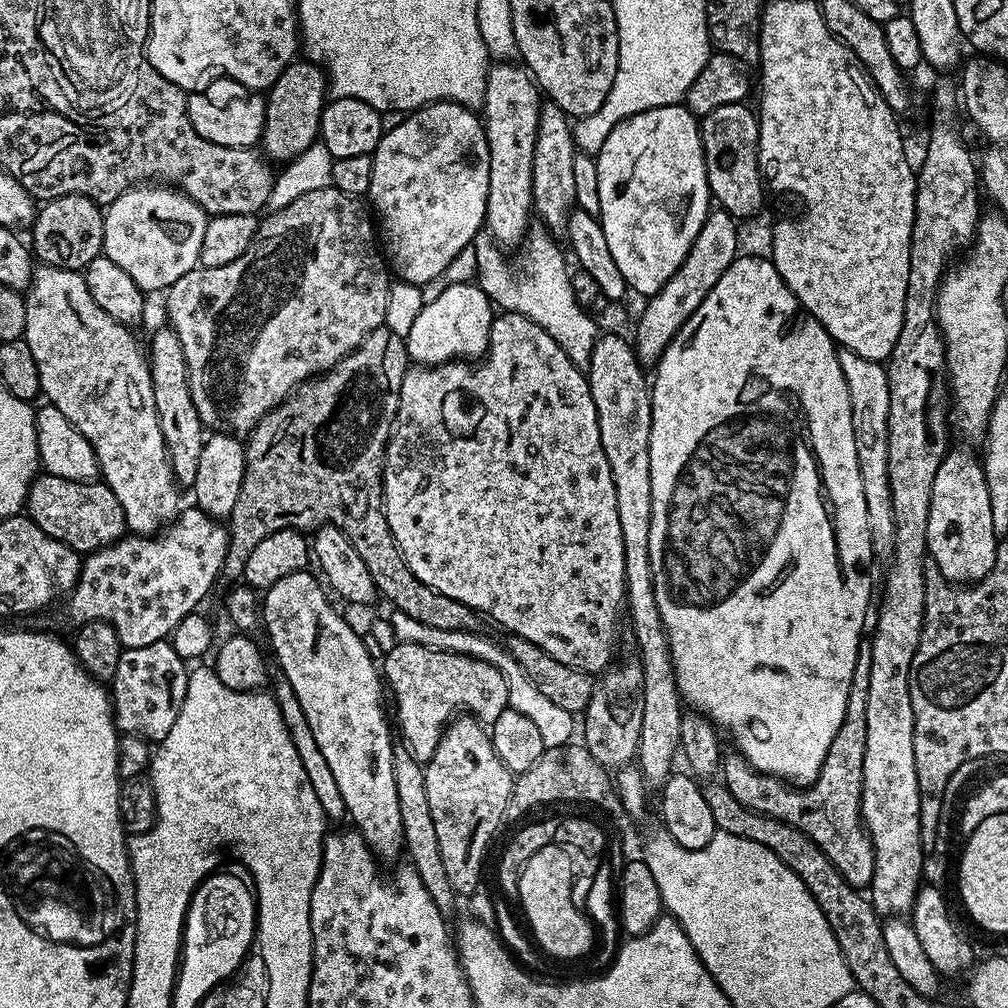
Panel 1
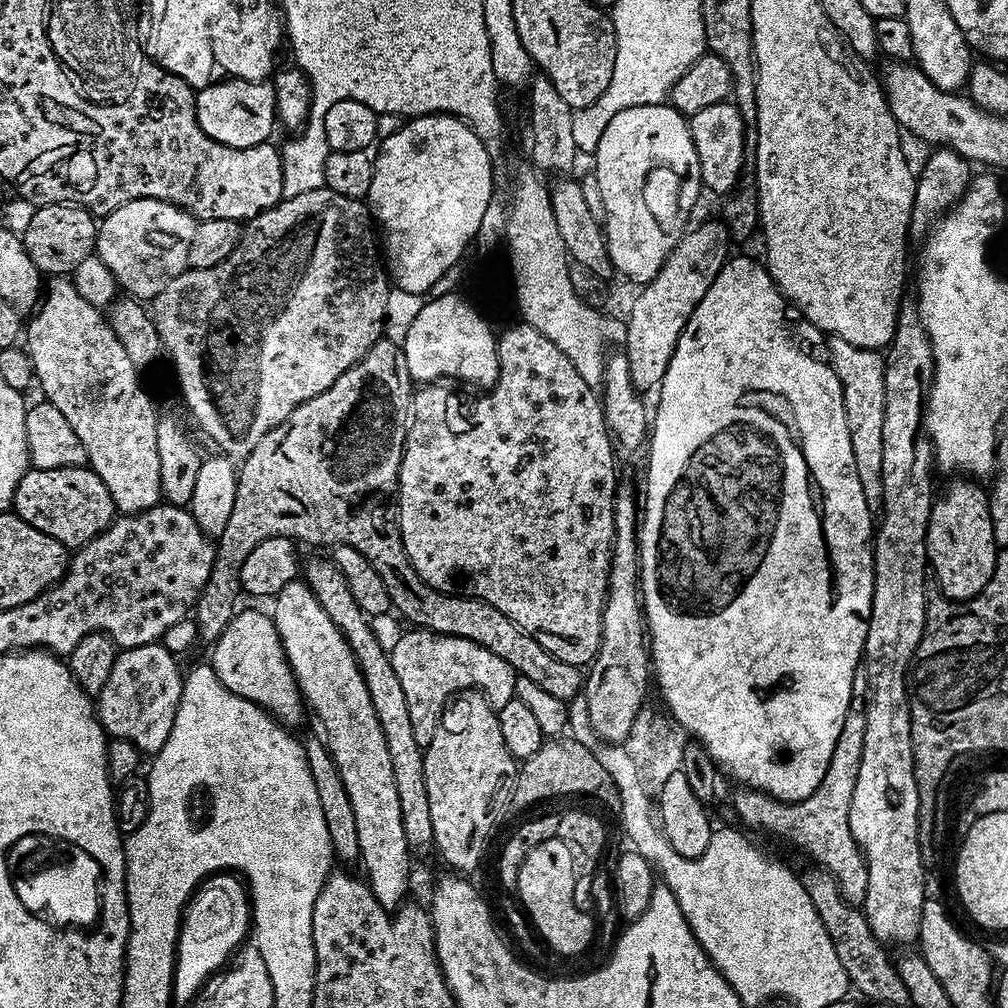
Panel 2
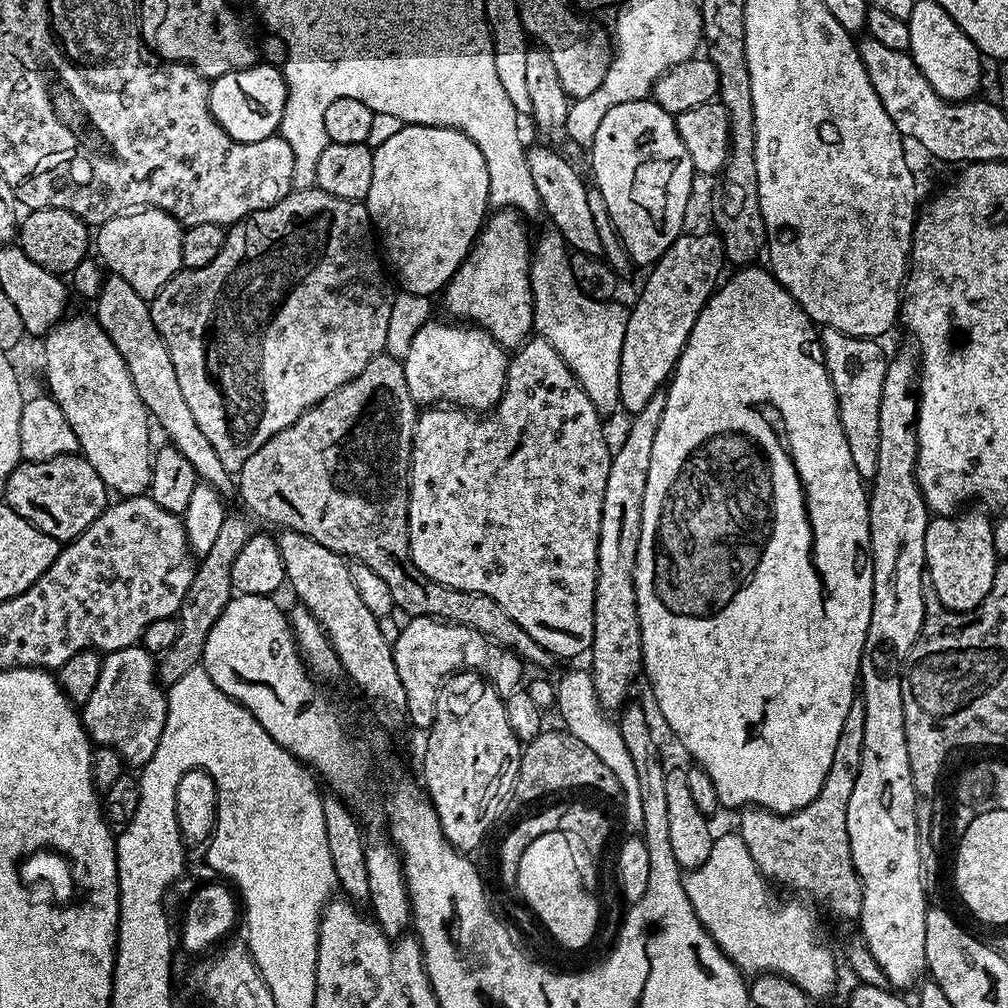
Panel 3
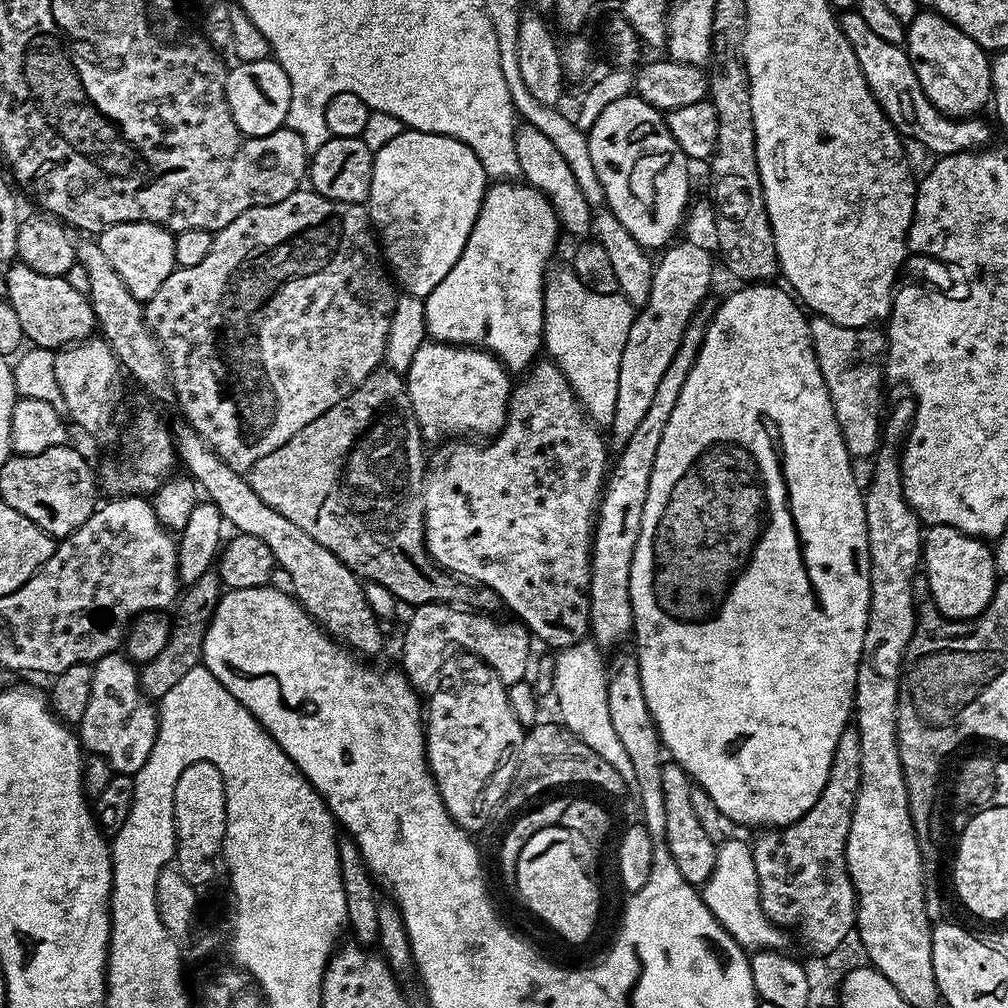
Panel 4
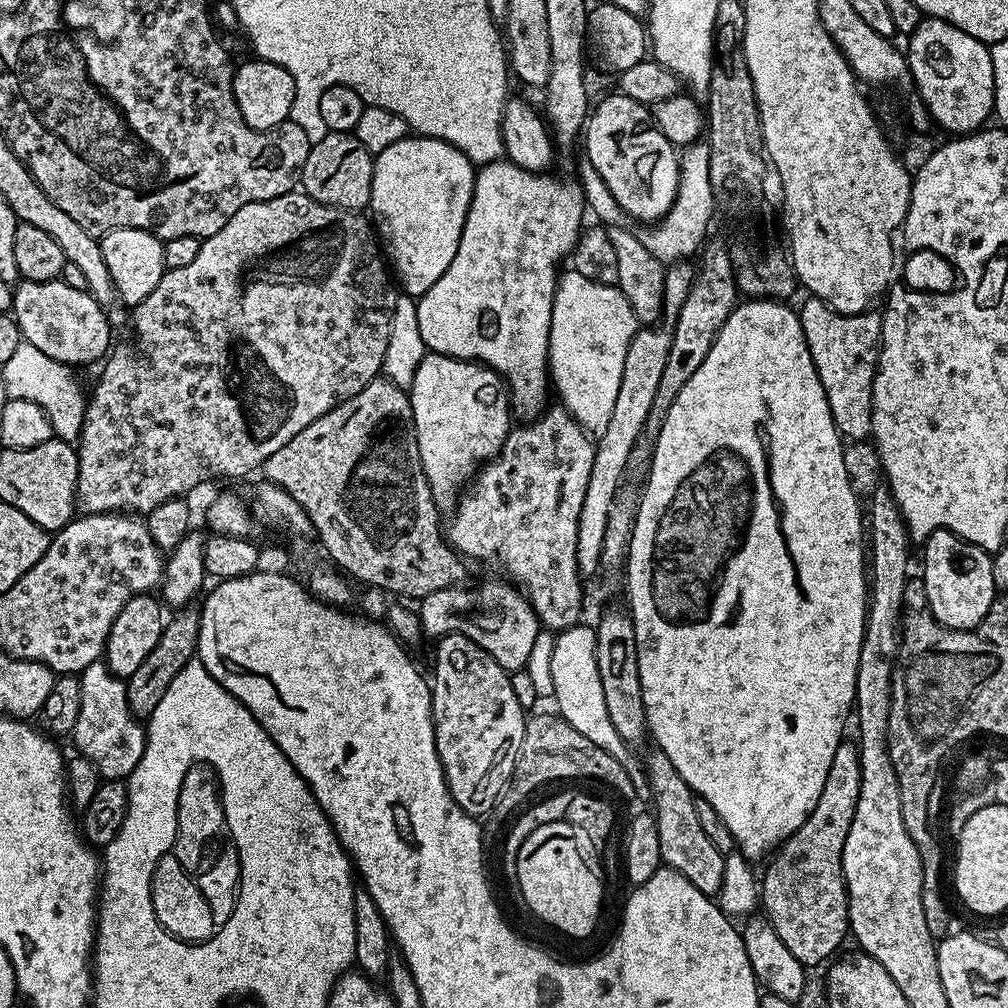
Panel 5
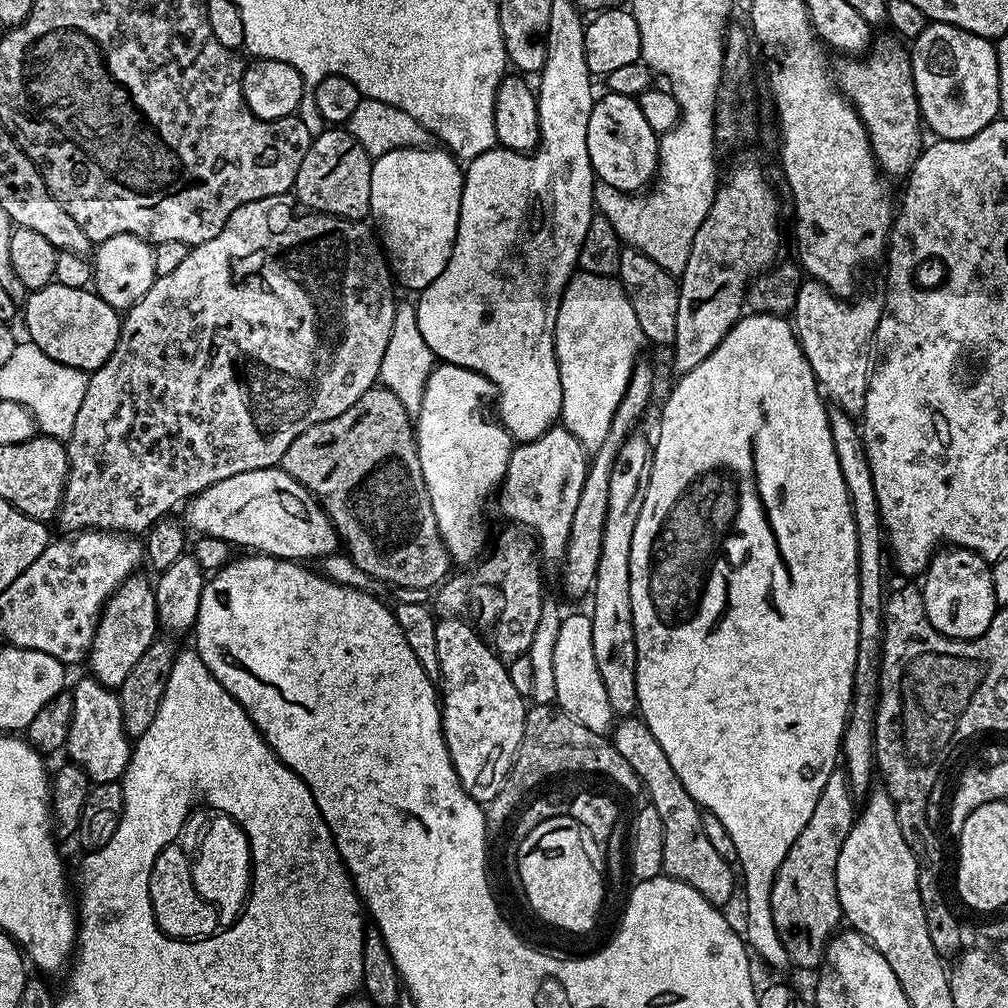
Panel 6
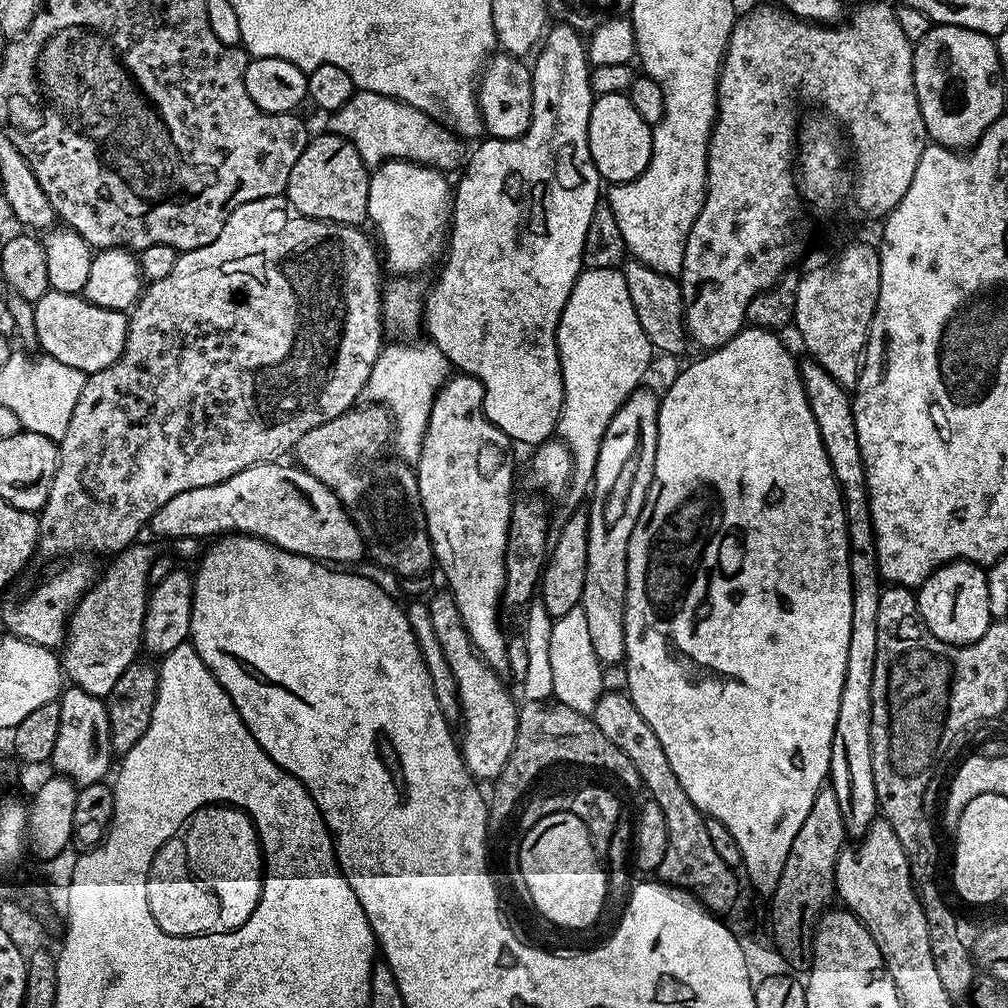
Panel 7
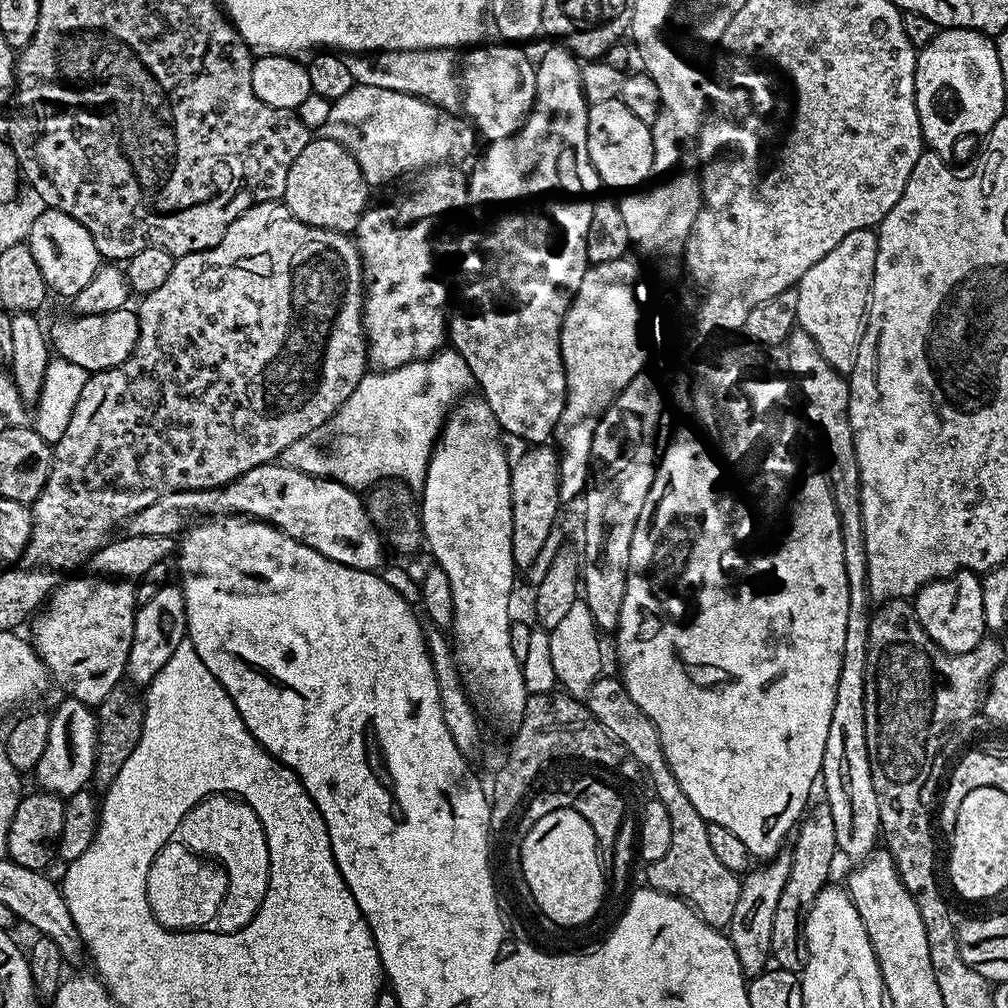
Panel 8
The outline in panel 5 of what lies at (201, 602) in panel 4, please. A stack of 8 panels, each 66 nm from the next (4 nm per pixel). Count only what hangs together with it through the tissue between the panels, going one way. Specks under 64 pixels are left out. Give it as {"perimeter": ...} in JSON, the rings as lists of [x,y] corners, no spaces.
{"perimeter":[[[189,606],[179,609],[169,619],[166,630],[162,630],[162,638],[158,638],[158,646],[150,650],[150,655],[134,670],[134,674],[127,677],[128,685],[128,705],[133,716],[137,718],[147,718],[151,716],[154,706],[162,702],[162,697],[166,695],[166,689],[170,687],[170,682],[174,682],[174,674],[186,666],[198,652],[198,634],[200,633],[200,608]]]}

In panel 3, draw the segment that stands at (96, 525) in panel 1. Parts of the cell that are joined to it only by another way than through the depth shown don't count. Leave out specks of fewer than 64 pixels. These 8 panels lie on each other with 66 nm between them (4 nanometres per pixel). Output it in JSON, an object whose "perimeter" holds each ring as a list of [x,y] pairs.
{"perimeter":[[[80,454],[50,458],[46,462],[24,460],[10,474],[2,496],[26,522],[61,542],[76,540],[110,503],[110,490],[98,478],[98,470]]]}

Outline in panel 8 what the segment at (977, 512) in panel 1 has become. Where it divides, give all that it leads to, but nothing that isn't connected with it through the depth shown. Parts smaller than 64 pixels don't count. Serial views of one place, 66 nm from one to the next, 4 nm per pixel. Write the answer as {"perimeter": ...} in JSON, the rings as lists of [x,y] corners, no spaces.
{"perimeter":[[[958,572],[944,580],[935,580],[914,597],[918,622],[930,638],[947,652],[973,652],[985,639],[981,577],[975,572]]]}

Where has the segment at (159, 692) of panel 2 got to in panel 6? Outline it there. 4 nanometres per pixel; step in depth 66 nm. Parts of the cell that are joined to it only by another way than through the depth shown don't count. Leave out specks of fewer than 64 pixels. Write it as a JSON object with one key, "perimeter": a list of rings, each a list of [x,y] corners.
{"perimeter":[[[85,674],[76,685],[71,685],[73,700],[72,720],[66,745],[67,759],[84,771],[92,784],[117,782],[123,777],[134,747],[122,722],[120,697],[113,689],[100,684],[95,676]]]}

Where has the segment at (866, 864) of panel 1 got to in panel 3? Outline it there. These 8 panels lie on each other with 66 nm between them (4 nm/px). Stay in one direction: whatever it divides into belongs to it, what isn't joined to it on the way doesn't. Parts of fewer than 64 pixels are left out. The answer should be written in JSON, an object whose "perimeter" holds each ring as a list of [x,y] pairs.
{"perimeter":[[[857,698],[846,714],[846,722],[842,722],[842,734],[838,738],[838,746],[834,746],[830,774],[826,774],[826,782],[814,802],[787,816],[751,806],[739,813],[738,835],[742,842],[746,842],[746,850],[750,850],[750,858],[754,858],[754,866],[758,866],[765,880],[773,885],[793,888],[796,892],[805,892],[813,896],[830,915],[852,922],[860,919],[864,881],[856,873],[854,858],[850,854],[846,806],[850,806],[850,794],[854,791],[854,782],[858,782],[865,734],[866,710],[863,699]]]}

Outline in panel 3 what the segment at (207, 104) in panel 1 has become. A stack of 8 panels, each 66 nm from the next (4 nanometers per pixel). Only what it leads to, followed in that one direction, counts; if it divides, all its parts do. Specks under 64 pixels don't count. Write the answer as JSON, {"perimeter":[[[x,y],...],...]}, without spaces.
{"perimeter":[[[257,62],[248,68],[227,72],[211,81],[208,91],[208,105],[212,117],[219,122],[222,130],[238,142],[262,142],[262,138],[277,135],[286,106],[288,87],[284,73],[272,64]]]}

